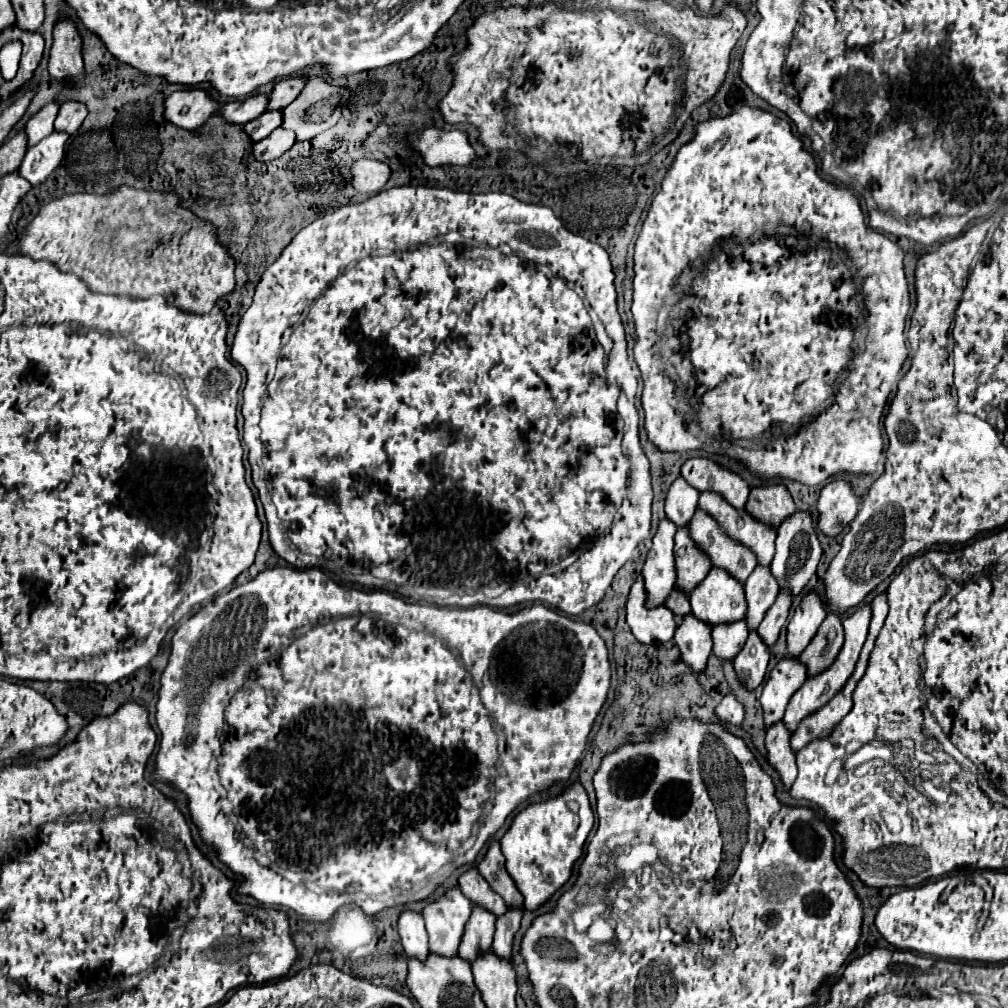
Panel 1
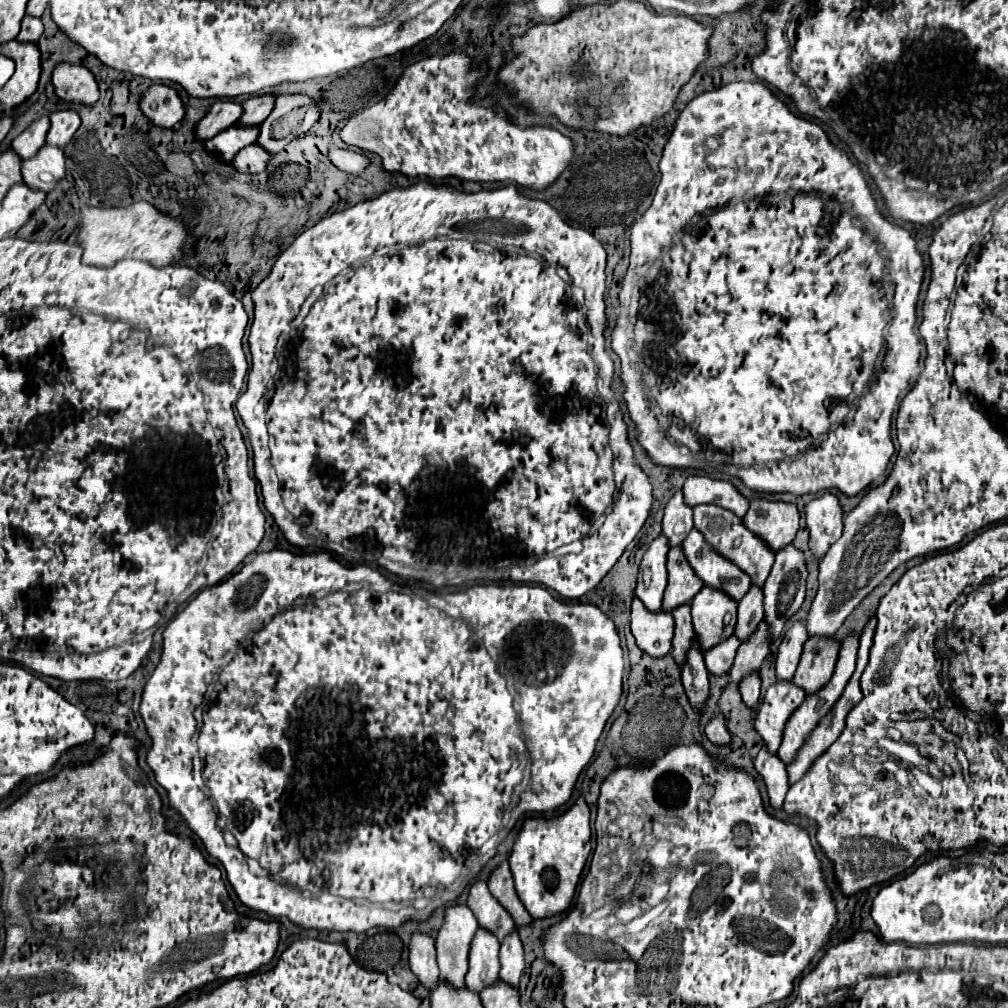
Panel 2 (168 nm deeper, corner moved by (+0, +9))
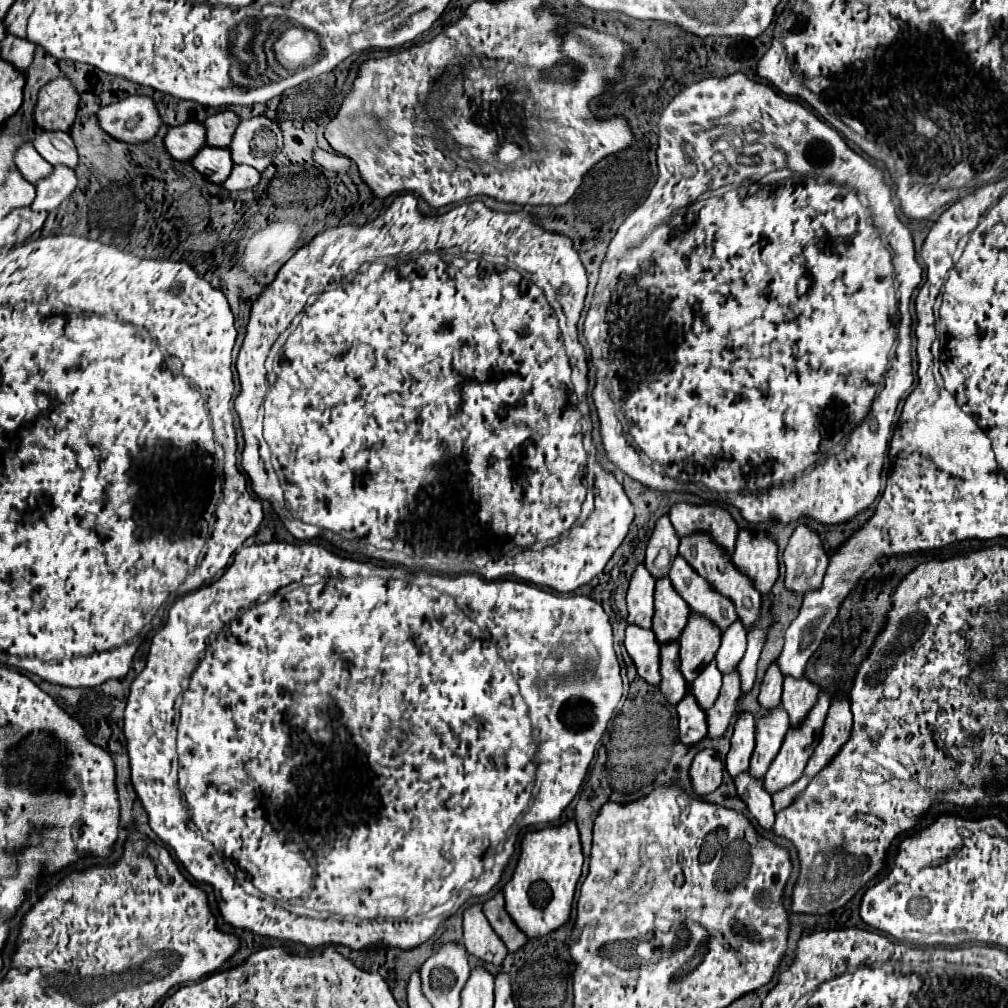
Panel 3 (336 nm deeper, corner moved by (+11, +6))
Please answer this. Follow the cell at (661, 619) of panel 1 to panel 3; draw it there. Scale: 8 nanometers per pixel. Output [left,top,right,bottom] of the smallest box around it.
[625,626,661,686]

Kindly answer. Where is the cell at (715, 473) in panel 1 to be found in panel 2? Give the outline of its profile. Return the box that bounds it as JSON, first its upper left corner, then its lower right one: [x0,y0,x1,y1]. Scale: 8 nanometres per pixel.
[682,475,748,517]

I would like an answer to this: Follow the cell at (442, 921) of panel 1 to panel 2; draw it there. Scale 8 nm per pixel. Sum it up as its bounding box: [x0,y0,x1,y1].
[436,905,478,985]

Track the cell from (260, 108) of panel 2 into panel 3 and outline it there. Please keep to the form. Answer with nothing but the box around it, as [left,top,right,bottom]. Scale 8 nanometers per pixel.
[203,112,239,148]

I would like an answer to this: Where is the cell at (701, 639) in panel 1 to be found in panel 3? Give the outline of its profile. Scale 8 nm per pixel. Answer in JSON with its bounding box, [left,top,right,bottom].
[677,688,705,746]

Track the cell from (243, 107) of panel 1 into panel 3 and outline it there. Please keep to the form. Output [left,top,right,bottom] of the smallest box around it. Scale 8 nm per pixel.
[163,122,205,162]

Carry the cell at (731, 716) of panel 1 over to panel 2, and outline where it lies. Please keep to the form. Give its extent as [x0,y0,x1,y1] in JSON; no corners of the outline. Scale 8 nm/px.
[706,713,730,745]

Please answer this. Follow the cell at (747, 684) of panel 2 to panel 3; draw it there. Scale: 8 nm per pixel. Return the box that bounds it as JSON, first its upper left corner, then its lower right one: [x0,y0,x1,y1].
[725,712,755,778]

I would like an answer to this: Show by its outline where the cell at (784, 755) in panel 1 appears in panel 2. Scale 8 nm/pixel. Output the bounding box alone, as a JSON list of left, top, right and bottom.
[754,747,790,809]

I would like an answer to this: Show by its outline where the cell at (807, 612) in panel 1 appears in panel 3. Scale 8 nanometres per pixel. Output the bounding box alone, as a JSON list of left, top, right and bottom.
[759,664,783,710]

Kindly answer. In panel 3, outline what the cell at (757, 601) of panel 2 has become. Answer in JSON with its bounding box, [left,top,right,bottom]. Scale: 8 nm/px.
[715,622,747,674]

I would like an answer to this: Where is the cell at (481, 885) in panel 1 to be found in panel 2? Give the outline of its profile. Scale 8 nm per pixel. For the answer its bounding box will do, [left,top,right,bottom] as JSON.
[466,879,514,939]

